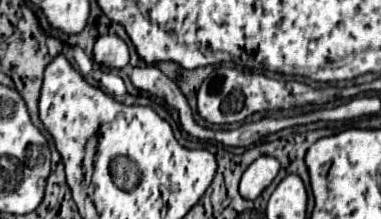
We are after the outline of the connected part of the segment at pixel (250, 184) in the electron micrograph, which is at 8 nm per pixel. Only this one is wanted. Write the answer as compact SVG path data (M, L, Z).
M268 155L258 157L242 175L240 195L244 199L256 199L274 181L278 171L280 171L278 159L268 157Z

